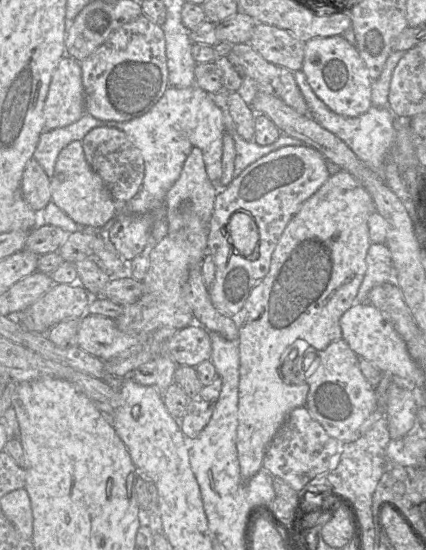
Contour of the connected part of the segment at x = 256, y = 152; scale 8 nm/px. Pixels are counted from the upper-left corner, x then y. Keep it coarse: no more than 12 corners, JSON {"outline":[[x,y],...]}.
{"outline":[[281,134],[274,143],[260,146],[231,135],[235,145],[234,178],[249,165],[285,146],[303,144]]}

